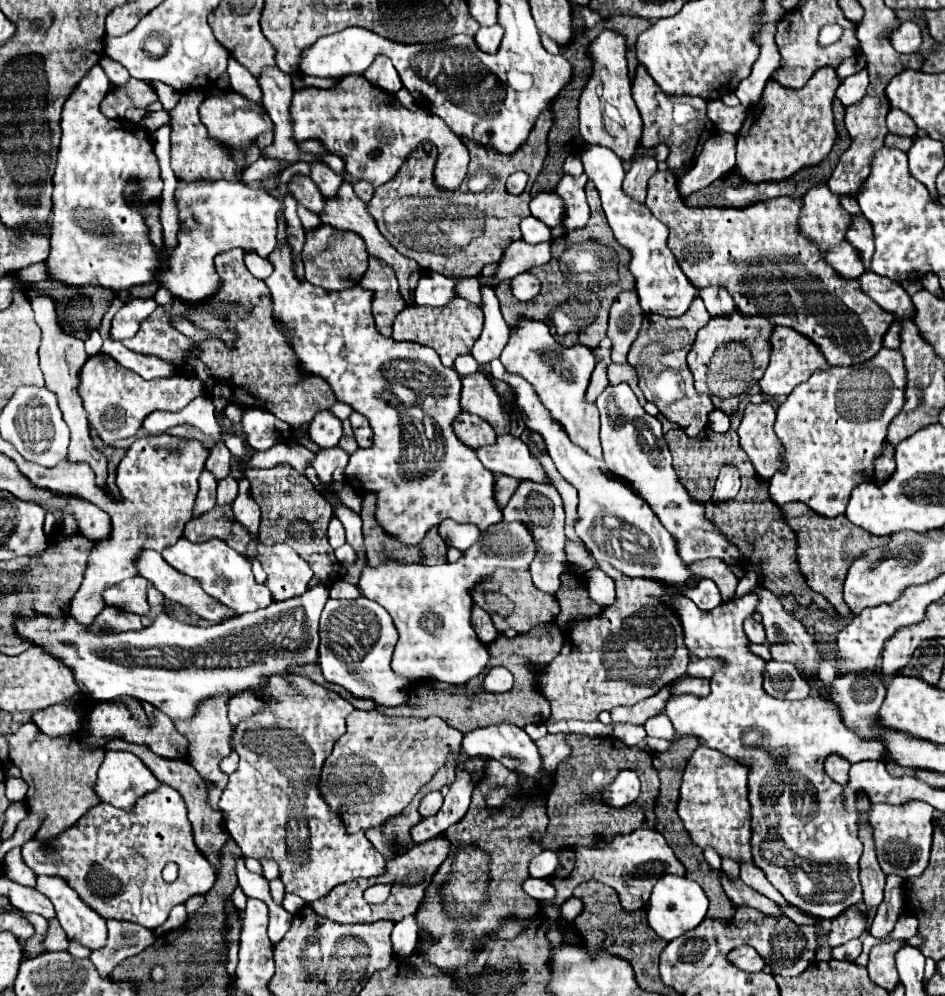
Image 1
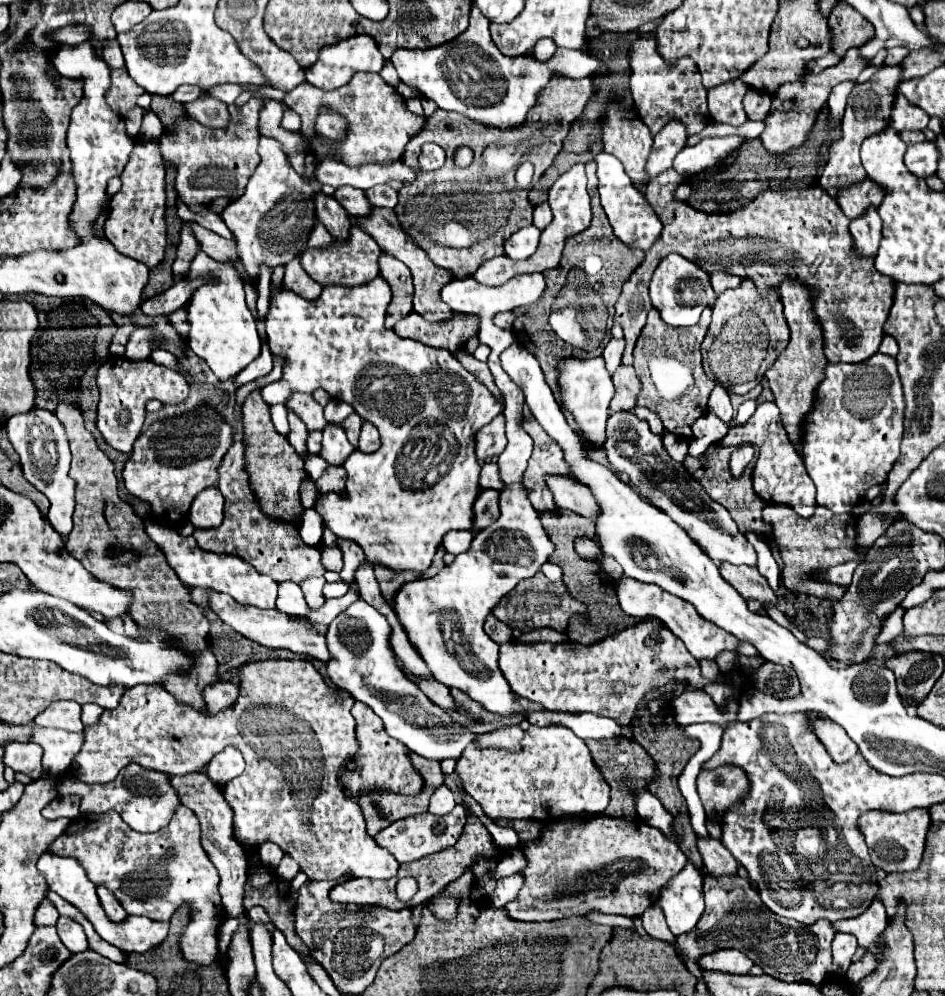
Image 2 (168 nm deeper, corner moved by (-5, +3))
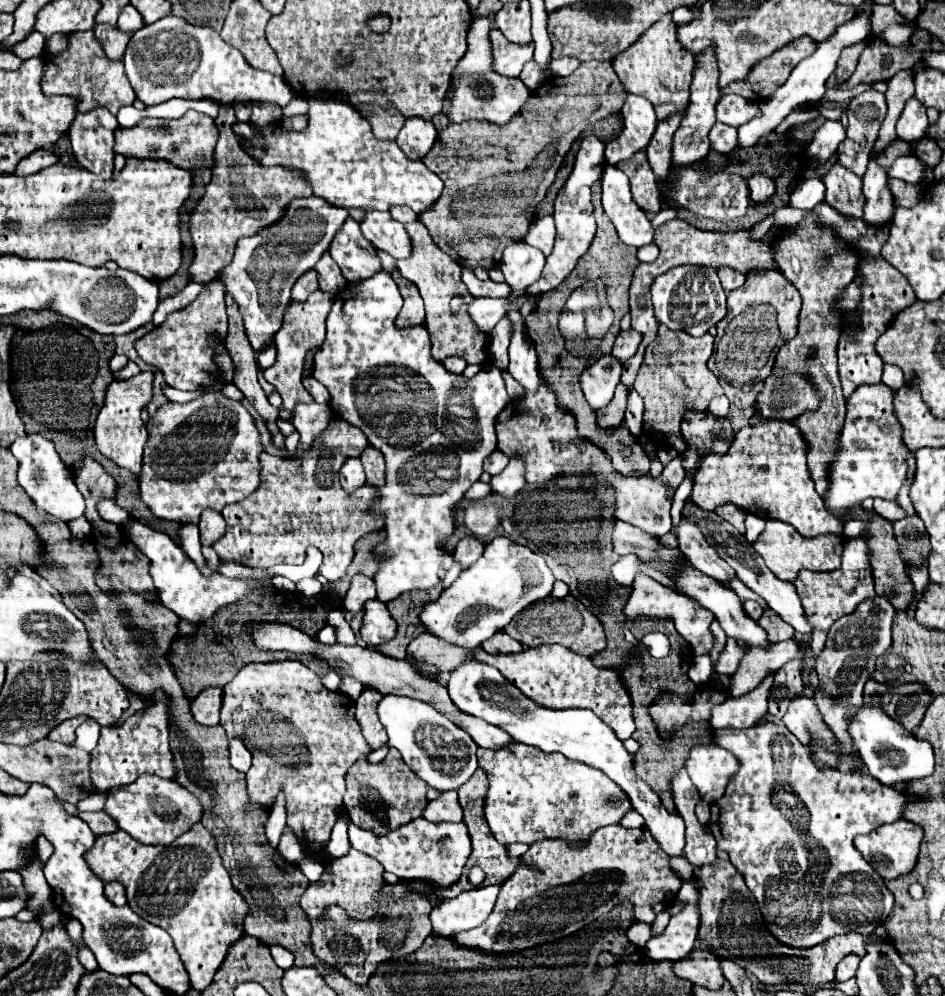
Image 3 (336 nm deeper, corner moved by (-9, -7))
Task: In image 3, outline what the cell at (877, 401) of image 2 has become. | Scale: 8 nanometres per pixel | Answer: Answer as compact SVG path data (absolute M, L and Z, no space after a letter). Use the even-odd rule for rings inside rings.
M863 385L847 401L845 427L841 431L841 449L835 453L837 461L833 463L827 489L827 509L841 519L843 511L849 511L855 503L861 503L867 497L879 497L885 501L895 501L903 481L907 479L907 457L909 449L903 443L903 429L899 427L897 417L893 415L893 389L887 385Z

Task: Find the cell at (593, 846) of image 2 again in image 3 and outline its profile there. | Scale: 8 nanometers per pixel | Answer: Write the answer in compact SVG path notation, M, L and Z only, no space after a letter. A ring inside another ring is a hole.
M601 827L591 837L591 843L579 851L571 851L567 843L559 843L559 839L539 841L531 845L523 861L537 869L531 871L527 865L521 865L515 875L501 885L491 917L483 925L459 931L451 937L457 947L487 955L527 951L583 929L625 899L633 901L637 921L653 923L661 911L671 907L681 887L679 877L669 867L669 855L645 827Z

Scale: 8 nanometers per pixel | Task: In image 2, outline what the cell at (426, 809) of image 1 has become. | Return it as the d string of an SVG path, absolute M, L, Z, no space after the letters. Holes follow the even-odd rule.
M441 785L441 787L433 793L433 797L431 797L429 813L433 813L433 815L447 815L455 805L457 805L455 793L453 793L447 785Z

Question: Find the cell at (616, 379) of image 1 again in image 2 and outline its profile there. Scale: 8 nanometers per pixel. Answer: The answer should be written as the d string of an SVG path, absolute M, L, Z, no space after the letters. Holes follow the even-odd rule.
M621 365L613 375L615 385L615 397L611 401L611 411L619 409L633 409L637 403L637 395L641 391L641 381L635 375L635 369L631 365Z

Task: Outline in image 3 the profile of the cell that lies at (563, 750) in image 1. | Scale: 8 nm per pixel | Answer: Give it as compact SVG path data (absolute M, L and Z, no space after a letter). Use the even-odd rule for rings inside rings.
M513 743L503 751L483 751L479 749L479 767L489 775L489 791L485 803L485 817L491 827L493 837L499 843L535 843L541 839L563 839L571 849L581 849L587 845L589 837L605 825L615 825L623 815L633 809L627 793L607 779L603 771L587 767L585 763L569 761L559 753L543 753L537 747L525 743Z

